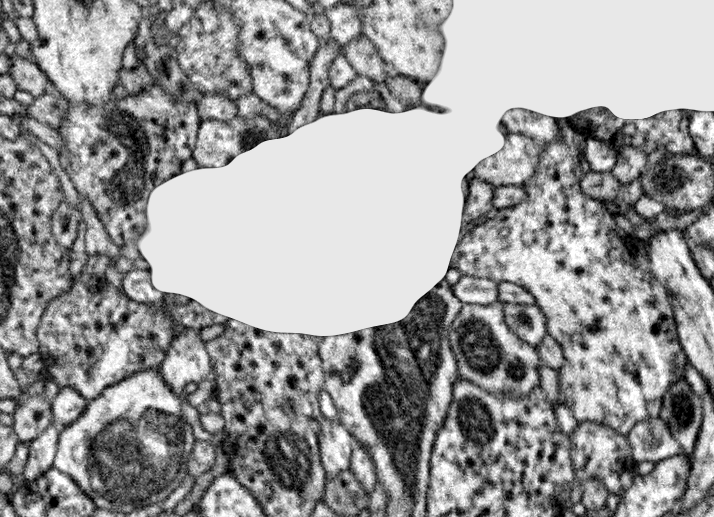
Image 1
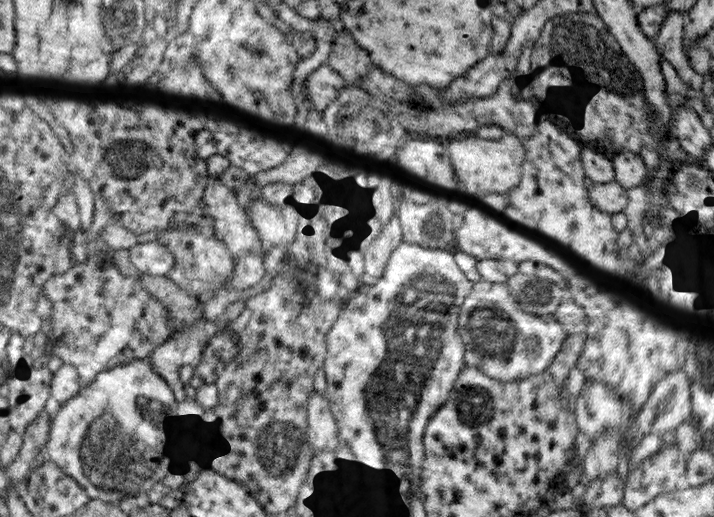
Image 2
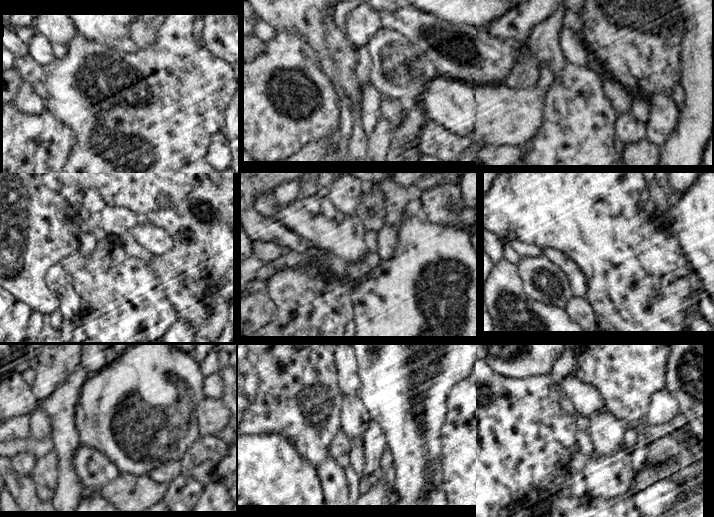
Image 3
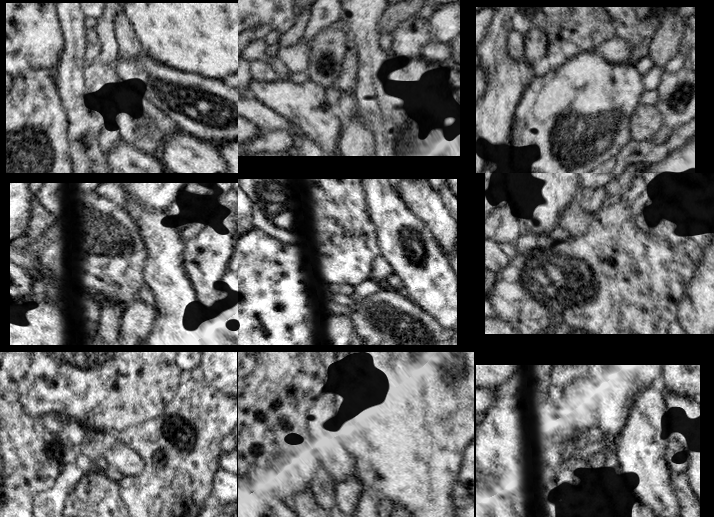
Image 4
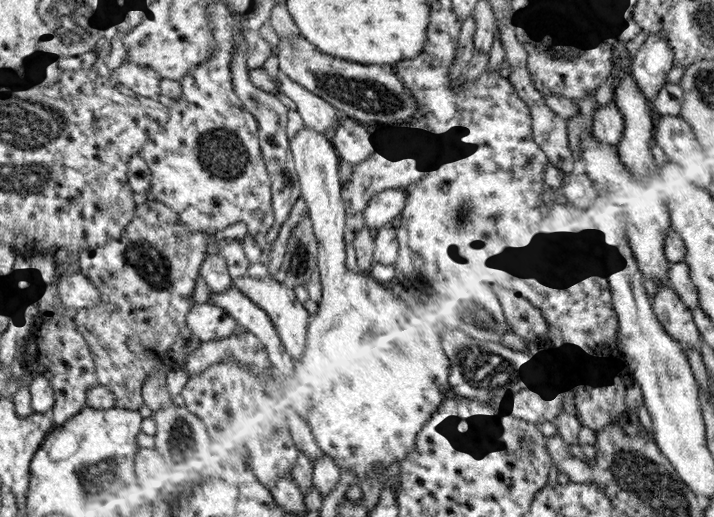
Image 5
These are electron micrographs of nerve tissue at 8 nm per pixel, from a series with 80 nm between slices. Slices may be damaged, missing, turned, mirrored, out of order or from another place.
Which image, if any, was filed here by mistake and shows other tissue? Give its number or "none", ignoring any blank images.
none

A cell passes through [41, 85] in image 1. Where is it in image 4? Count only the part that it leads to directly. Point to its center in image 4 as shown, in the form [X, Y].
[503, 225]

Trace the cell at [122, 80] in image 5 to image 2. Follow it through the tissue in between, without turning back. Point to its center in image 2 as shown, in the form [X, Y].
[182, 84]

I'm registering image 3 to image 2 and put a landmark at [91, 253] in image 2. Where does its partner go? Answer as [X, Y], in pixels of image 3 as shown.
[99, 230]

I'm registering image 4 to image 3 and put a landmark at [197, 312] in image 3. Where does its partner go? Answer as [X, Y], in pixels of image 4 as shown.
[647, 23]

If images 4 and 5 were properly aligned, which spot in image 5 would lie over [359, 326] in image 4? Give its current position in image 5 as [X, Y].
[615, 484]

